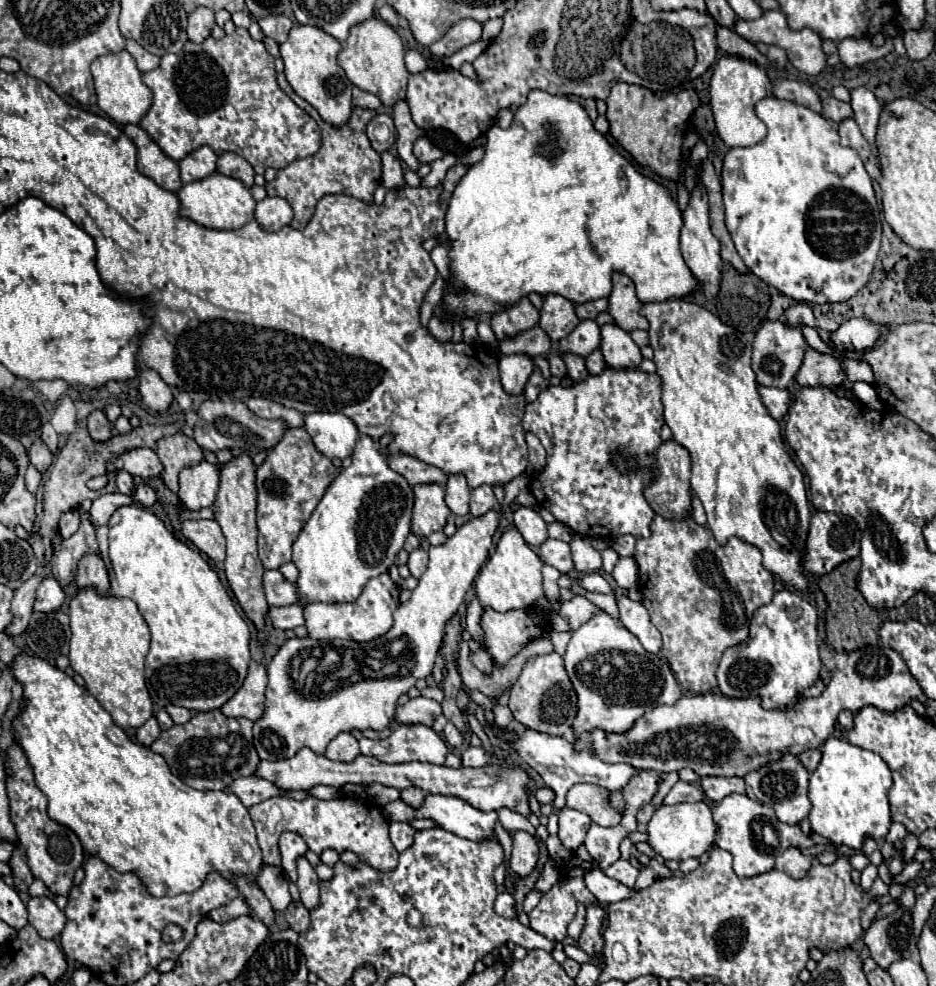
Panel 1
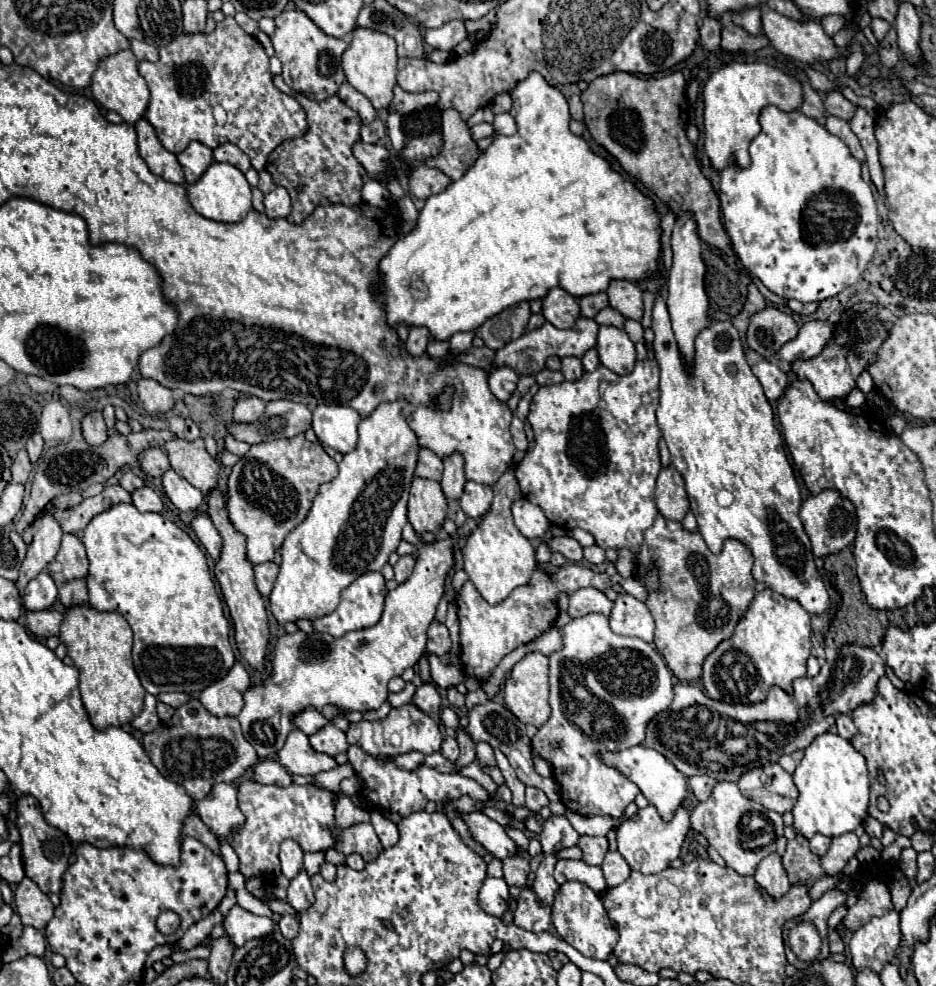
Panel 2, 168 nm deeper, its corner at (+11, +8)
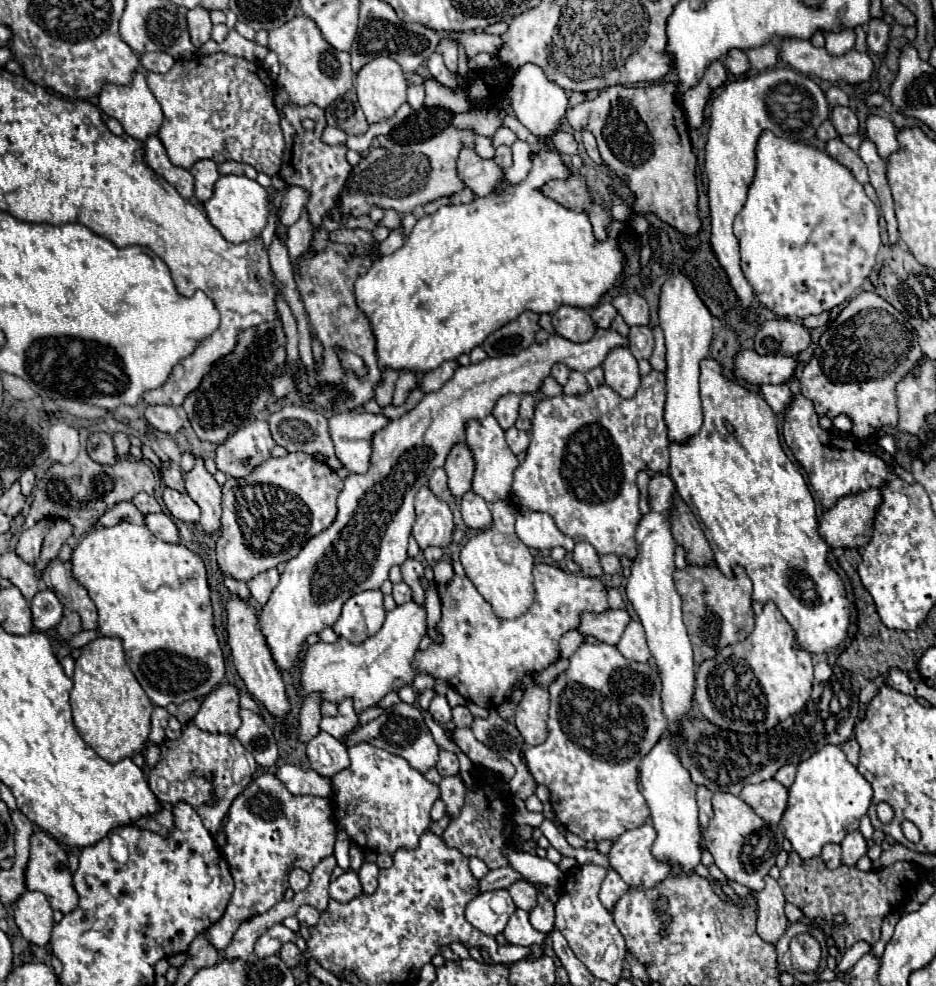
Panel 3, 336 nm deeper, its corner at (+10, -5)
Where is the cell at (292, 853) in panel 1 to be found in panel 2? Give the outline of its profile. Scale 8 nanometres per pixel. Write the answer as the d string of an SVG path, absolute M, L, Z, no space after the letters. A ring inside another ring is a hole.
M284 839L284 843L280 843L280 863L282 863L282 875L286 879L296 877L296 873L302 869L302 855L304 851L294 839Z

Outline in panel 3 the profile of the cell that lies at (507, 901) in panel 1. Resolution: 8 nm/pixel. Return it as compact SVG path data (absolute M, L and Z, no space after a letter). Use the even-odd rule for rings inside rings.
M493 890L483 892L477 898L473 898L465 908L465 918L471 922L479 932L487 936L495 936L503 932L509 916L515 912L515 904L507 890ZM493 900L501 900L501 910L493 908Z

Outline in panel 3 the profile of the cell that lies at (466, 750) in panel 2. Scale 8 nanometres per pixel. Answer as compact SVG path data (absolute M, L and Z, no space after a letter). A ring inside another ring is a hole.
M449 776L445 780L441 780L439 784L441 790L441 798L447 804L447 816L449 820L457 818L457 812L461 810L461 804L465 800L465 784L459 776Z

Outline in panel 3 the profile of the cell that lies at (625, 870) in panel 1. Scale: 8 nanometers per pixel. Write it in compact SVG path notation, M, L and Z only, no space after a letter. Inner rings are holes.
M609 870L603 884L601 884L601 890L599 890L599 900L605 904L605 908L611 912L611 908L617 904L617 900L629 890L629 886L621 880L621 876L615 872L615 870Z

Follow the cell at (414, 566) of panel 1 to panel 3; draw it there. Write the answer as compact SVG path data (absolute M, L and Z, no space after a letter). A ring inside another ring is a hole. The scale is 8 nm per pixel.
M399 582L393 586L393 600L397 602L397 606L411 602L411 588L405 582Z

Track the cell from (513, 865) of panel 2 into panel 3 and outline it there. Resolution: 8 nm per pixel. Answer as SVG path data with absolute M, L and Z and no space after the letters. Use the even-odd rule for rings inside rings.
M527 882L511 884L509 886L509 894L511 894L515 906L521 908L521 910L529 912L529 910L533 910L537 906L537 890Z

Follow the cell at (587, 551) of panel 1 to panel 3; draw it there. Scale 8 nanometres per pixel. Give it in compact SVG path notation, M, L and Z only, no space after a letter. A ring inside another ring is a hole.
M609 554L609 556L603 556L601 558L601 566L605 570L605 574L623 574L621 570L621 558L617 554Z

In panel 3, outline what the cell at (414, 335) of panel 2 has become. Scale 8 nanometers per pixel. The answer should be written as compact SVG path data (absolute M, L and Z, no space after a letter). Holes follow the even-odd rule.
M403 370L403 374L399 374L399 378L397 378L397 382L395 382L393 406L401 406L401 404L407 400L409 392L411 392L415 386L417 386L417 376L415 376L413 372L405 372L405 370Z

